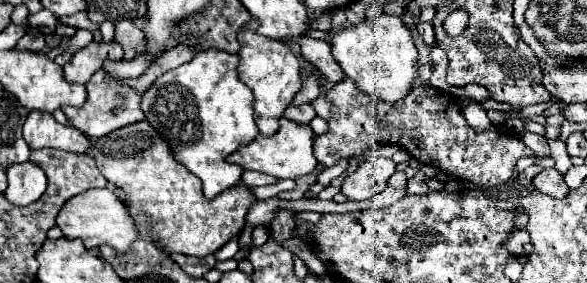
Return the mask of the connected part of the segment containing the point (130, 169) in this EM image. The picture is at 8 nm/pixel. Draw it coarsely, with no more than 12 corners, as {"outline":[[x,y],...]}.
{"outline":[[146,120],[96,140],[138,234],[204,258],[246,226],[236,184],[204,200]]}

